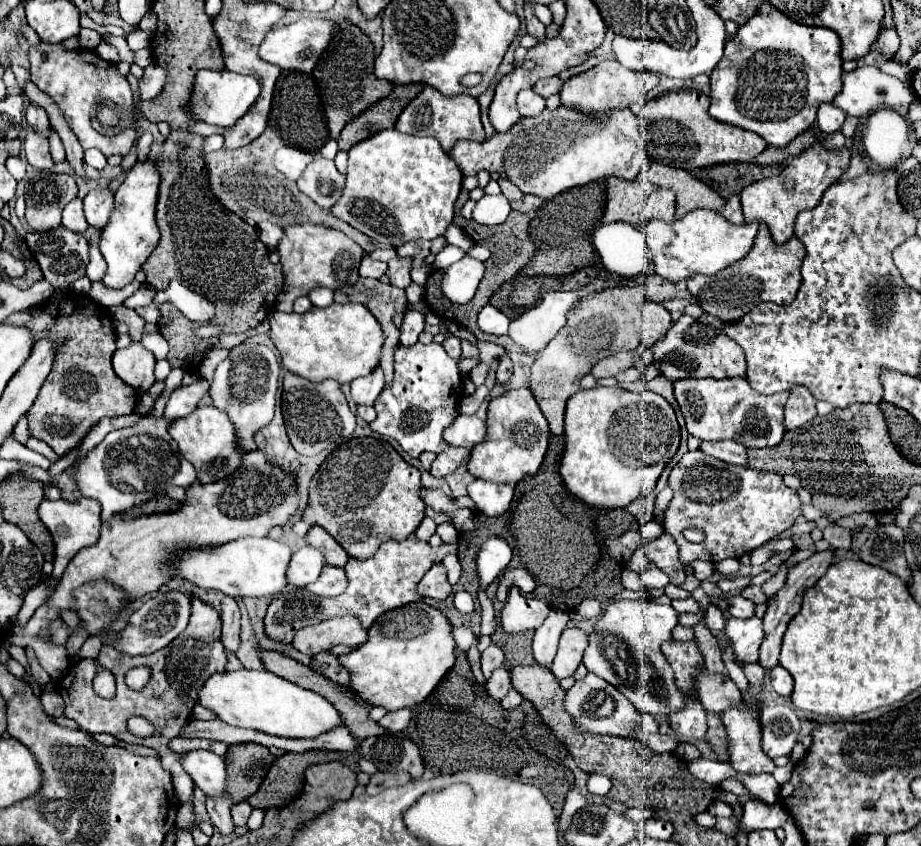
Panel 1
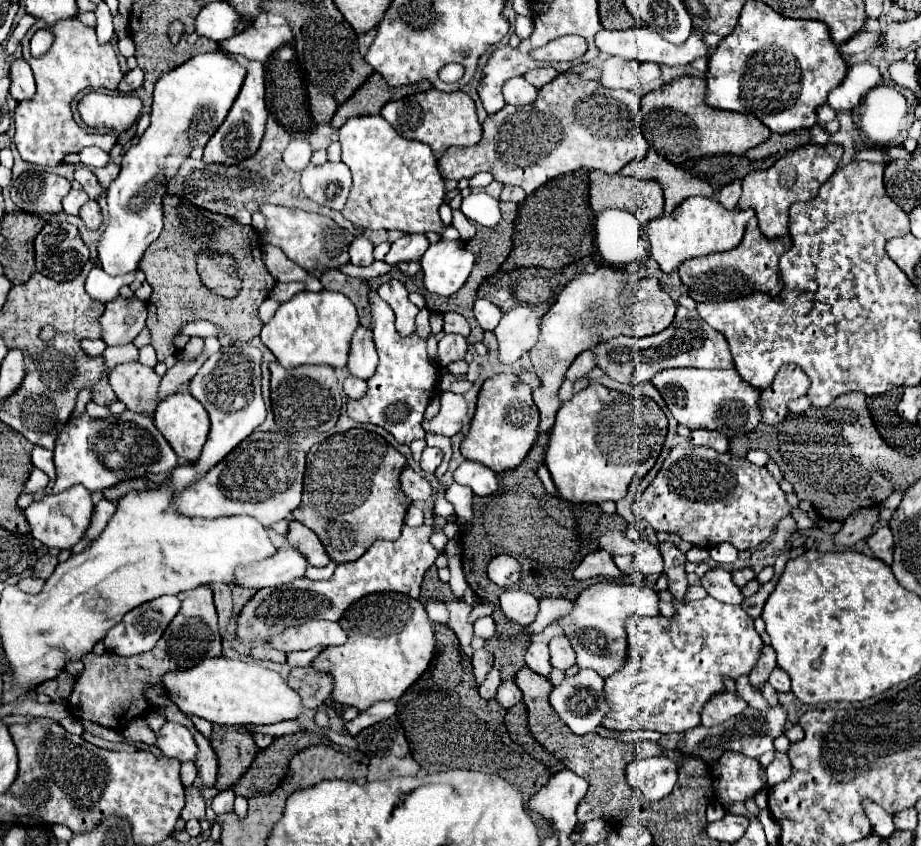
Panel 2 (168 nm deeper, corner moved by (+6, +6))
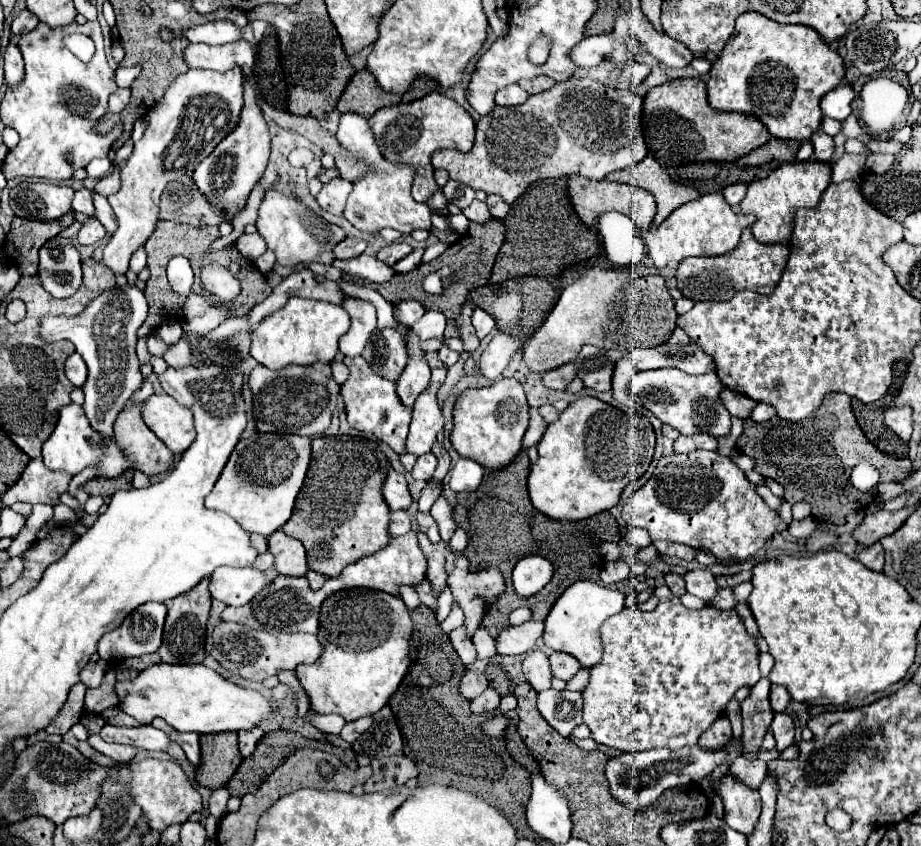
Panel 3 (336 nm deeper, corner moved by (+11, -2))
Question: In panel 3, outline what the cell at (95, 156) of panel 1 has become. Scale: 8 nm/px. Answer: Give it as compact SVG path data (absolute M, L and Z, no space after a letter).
M95 158L95 160L91 160L91 162L87 164L85 170L87 170L87 174L89 174L91 178L99 180L99 178L103 178L103 176L109 174L109 170L111 170L111 160L109 160L109 158Z

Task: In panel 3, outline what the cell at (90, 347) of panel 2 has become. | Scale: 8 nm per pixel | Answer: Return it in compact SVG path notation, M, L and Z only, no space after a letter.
M75 352L67 358L65 362L65 374L69 380L73 380L75 386L83 386L85 384L85 378L87 378L87 366L83 362L83 358Z

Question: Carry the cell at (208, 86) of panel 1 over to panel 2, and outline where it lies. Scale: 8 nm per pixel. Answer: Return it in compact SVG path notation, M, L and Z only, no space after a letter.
M222 52L214 54L198 54L184 62L180 68L174 68L172 72L164 74L154 88L154 104L150 112L150 126L140 136L140 142L136 146L130 146L122 158L122 170L118 178L108 188L108 222L106 228L98 240L98 260L104 272L110 276L120 276L134 272L138 268L138 262L144 254L144 250L158 238L162 232L162 196L166 192L168 180L176 174L178 166L184 158L190 154L190 146L206 144L210 136L218 130L218 126L224 122L232 102L236 100L242 82L244 82L246 70L232 58L224 56Z

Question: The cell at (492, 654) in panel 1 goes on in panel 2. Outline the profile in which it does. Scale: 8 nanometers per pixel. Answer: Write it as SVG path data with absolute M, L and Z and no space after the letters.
M480 648L480 650L474 652L474 656L472 656L472 666L474 666L474 676L476 676L476 682L478 682L478 684L482 684L482 680L484 680L486 674L490 672L492 662L494 662L494 656L492 656L486 648Z

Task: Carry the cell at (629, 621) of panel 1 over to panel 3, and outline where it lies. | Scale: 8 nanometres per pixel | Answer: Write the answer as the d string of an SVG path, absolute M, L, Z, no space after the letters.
M573 582L553 604L549 616L545 618L543 640L545 646L557 652L571 654L579 660L583 668L591 668L601 660L601 638L599 626L613 614L625 608L625 596L617 590L599 586L597 582Z

